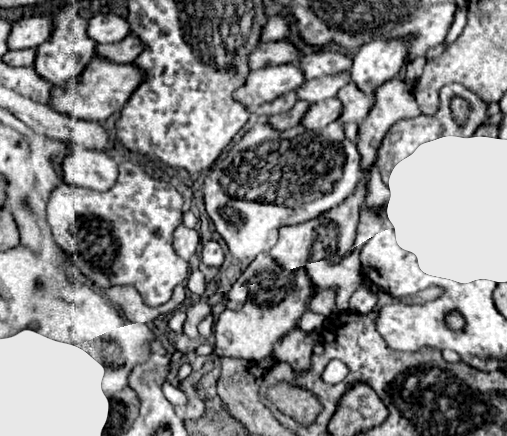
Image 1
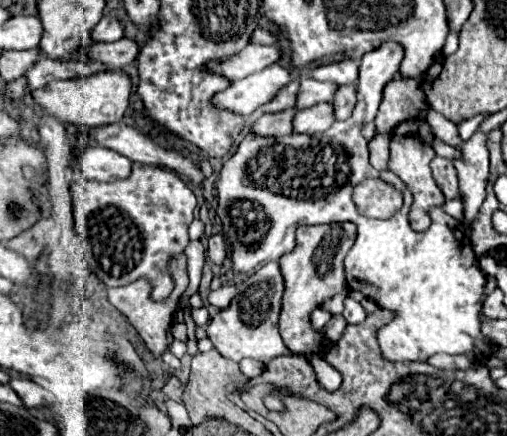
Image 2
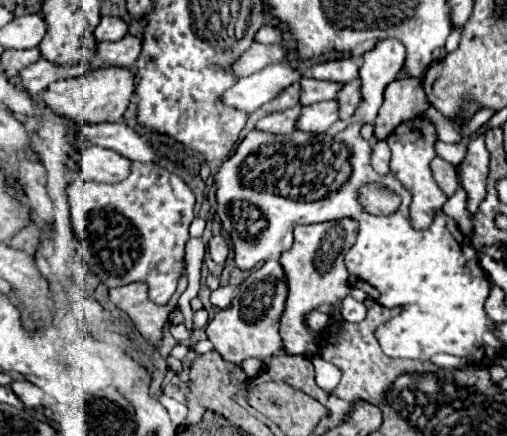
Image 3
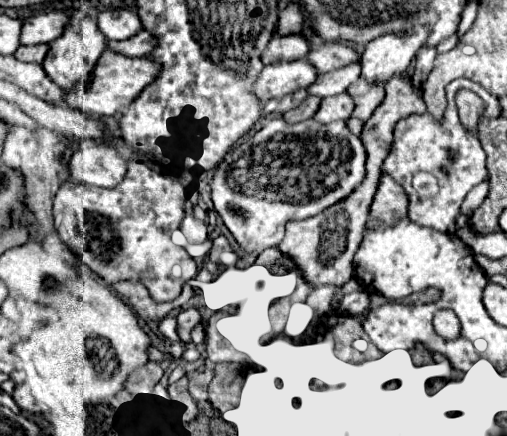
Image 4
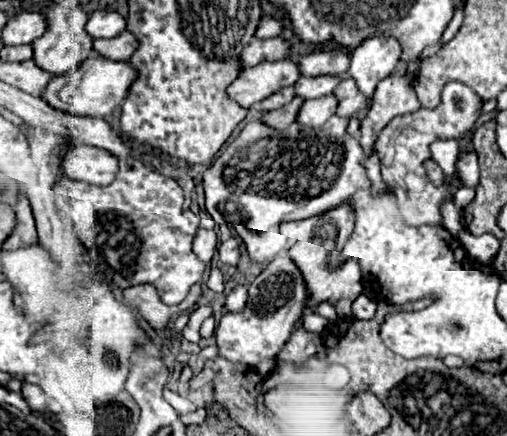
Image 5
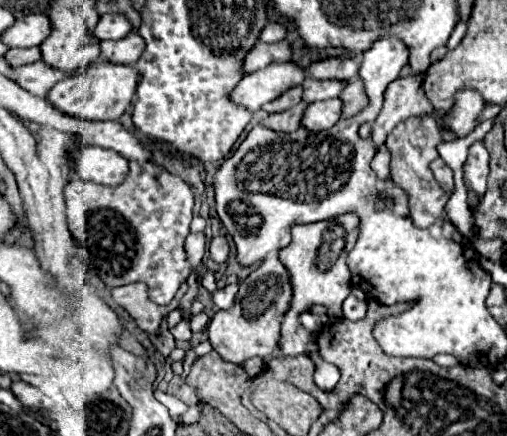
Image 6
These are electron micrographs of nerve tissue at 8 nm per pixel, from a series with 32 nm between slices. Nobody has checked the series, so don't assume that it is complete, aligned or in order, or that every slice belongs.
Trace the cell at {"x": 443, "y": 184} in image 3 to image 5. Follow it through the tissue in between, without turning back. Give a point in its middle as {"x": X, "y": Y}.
{"x": 435, "y": 172}

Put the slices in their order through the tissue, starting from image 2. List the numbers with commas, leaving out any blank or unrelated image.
2, 3, 6, 5, 1, 4

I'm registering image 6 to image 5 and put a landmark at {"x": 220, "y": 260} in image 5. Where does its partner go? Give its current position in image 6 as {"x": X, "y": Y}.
{"x": 211, "y": 258}

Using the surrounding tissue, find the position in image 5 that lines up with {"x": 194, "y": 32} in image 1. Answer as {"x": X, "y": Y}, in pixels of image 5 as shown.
{"x": 194, "y": 27}

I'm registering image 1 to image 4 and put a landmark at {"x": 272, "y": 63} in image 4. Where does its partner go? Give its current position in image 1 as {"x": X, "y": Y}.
{"x": 263, "y": 66}

